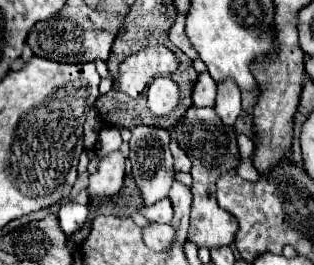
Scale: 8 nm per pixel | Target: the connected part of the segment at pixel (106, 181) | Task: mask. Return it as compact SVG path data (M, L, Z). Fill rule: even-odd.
M121 151L101 159L95 175L89 175L89 197L109 197L119 193L125 175L125 155Z

